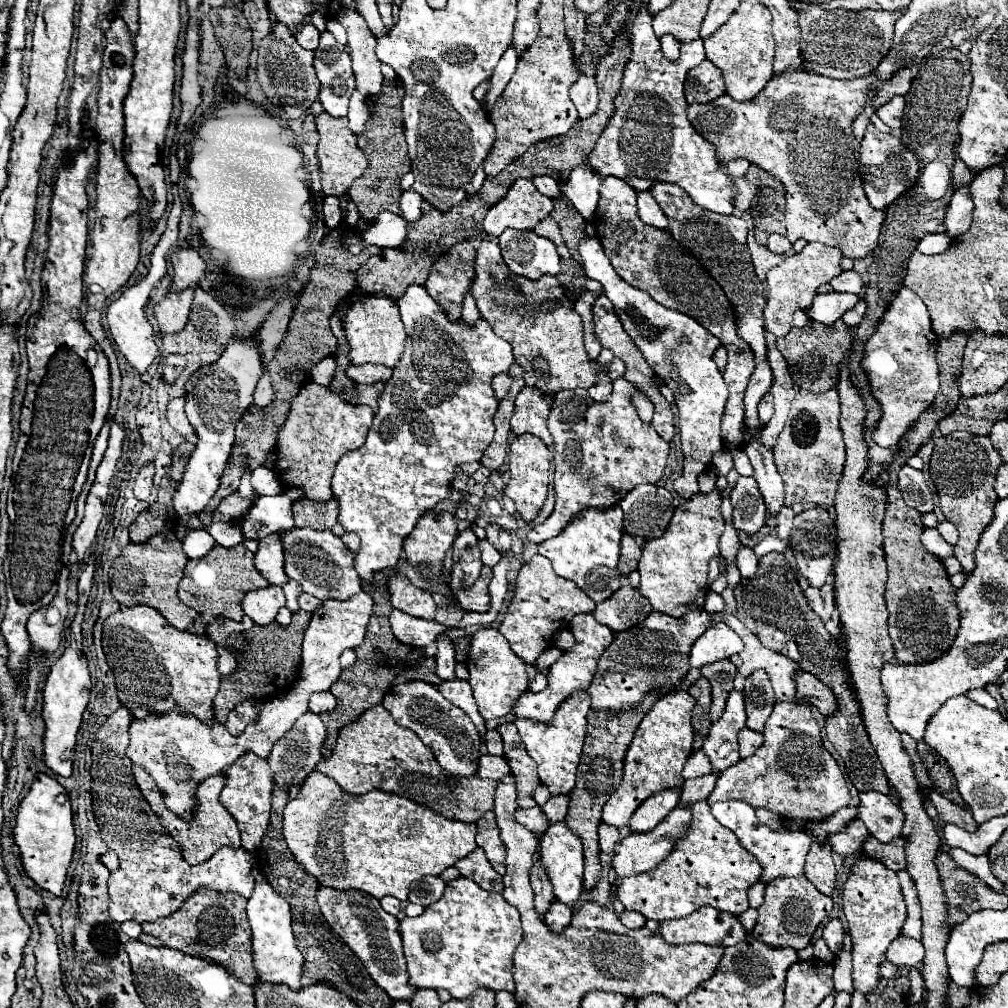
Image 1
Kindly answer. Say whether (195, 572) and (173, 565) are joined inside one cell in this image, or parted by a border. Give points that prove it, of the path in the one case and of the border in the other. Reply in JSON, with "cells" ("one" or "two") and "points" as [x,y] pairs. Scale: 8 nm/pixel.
{"cells":"two","points":[[196,612],[185,603],[182,603],[177,594],[178,585],[184,576],[184,569],[189,559]]}

